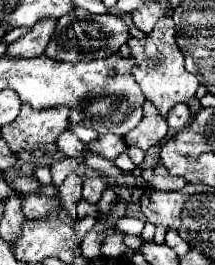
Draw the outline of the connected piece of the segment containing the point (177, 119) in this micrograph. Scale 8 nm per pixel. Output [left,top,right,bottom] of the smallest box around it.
[168,104,192,130]

